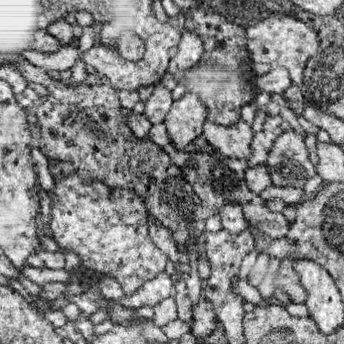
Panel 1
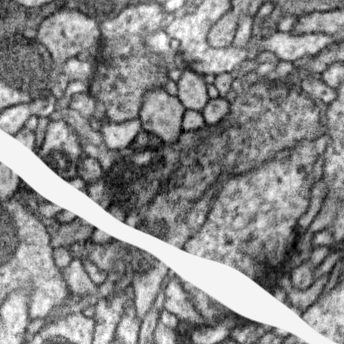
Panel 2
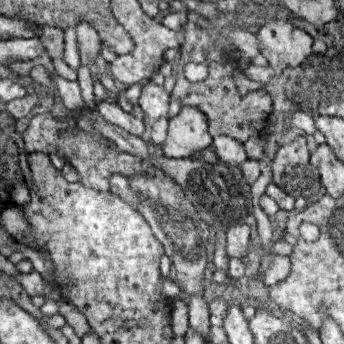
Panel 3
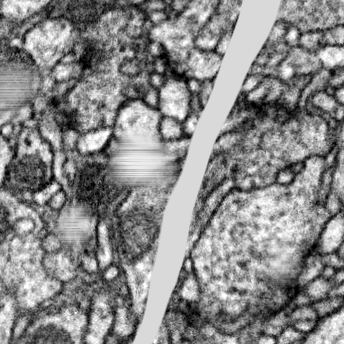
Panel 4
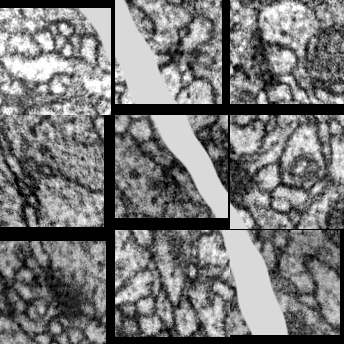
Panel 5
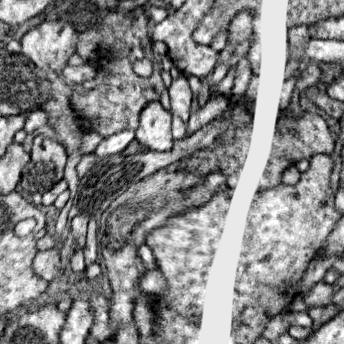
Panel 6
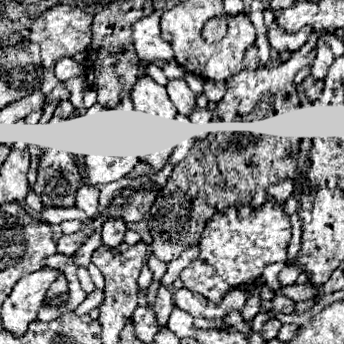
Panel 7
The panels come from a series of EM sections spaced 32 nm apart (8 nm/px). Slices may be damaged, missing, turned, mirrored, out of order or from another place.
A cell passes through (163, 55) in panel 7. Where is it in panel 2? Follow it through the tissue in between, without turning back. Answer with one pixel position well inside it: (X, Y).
(159, 42)

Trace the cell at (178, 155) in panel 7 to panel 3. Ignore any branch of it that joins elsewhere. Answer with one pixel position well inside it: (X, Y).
(159, 128)

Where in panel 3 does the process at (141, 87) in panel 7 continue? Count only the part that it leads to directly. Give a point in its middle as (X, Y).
(187, 134)

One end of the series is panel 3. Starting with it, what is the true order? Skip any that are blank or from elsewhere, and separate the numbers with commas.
3, 6, 4, 2, 5, 1, 7

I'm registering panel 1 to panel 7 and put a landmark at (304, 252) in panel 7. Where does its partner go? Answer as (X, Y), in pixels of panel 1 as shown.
(38, 238)

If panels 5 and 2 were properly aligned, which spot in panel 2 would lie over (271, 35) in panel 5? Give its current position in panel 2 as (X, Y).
(85, 46)

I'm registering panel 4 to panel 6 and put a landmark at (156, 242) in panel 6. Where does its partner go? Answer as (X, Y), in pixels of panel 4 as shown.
(195, 253)

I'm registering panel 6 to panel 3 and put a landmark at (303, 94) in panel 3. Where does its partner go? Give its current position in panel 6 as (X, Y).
(34, 94)

